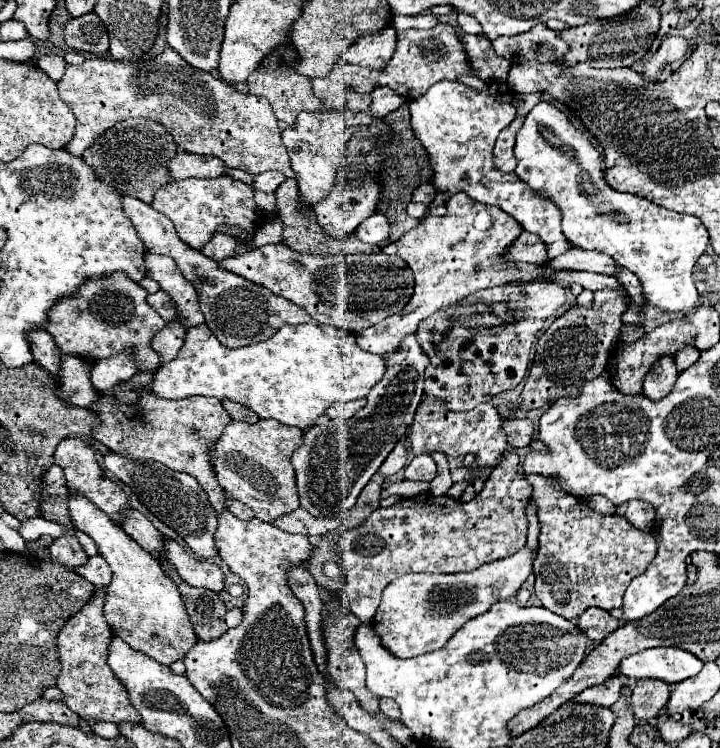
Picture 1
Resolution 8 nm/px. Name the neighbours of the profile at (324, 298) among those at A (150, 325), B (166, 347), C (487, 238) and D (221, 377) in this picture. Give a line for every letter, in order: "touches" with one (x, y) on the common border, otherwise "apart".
A: apart
B: apart
C: touches (412, 290)
D: touches (338, 327)

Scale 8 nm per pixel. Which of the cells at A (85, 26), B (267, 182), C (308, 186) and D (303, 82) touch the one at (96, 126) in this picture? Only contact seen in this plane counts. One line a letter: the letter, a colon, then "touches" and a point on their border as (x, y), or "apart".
A: touches (96, 56)
B: touches (272, 170)
C: touches (287, 154)
D: touches (269, 104)

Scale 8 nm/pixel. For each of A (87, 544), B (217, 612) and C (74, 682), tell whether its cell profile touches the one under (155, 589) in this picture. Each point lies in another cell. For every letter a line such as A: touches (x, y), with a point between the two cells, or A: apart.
A: touches (89, 536)
B: touches (180, 597)
C: touches (103, 612)

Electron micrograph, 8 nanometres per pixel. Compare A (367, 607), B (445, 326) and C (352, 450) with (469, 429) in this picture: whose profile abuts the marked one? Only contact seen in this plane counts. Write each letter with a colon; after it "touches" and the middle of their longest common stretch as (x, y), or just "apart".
A: touches (500, 460)
B: touches (450, 408)
C: touches (415, 411)

